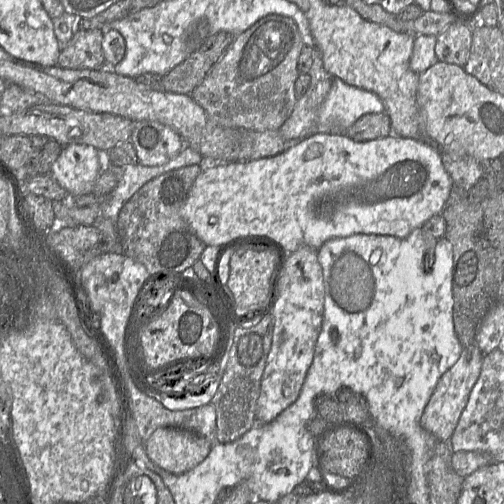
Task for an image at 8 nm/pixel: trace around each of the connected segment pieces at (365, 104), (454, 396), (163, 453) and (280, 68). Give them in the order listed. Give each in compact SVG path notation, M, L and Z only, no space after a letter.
M333 78L330 91L319 108L313 133L345 134L361 116L382 112L385 112L385 106L376 94Z
M469 345L463 348L457 362L440 377L420 419L421 427L438 440L449 442L480 375L483 357L477 345Z
M161 427L145 442L145 450L158 467L180 475L195 468L208 456L211 443L187 430Z
M267 15L237 35L191 96L213 123L229 129L278 131L298 100L295 82L304 43L295 22L286 16Z

